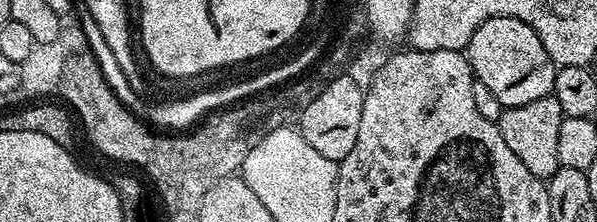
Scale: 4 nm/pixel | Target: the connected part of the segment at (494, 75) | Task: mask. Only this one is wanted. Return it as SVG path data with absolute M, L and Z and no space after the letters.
M491 17L473 35L473 39L465 50L467 62L471 64L471 71L475 75L475 80L485 83L493 95L497 95L500 103L508 109L521 107L525 103L533 103L533 99L541 99L551 93L553 79L555 78L556 64L551 60L550 55L545 51L541 39L521 19L516 17Z

